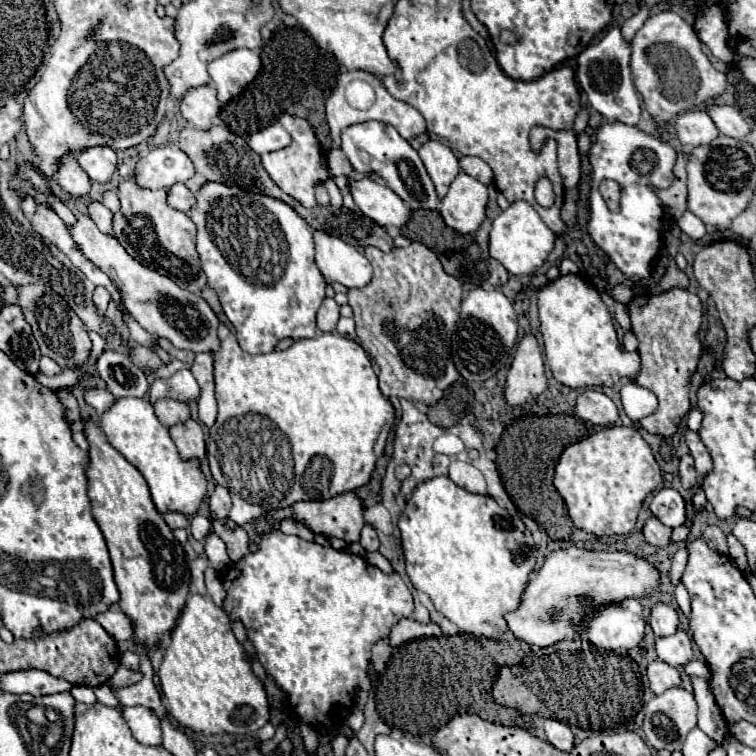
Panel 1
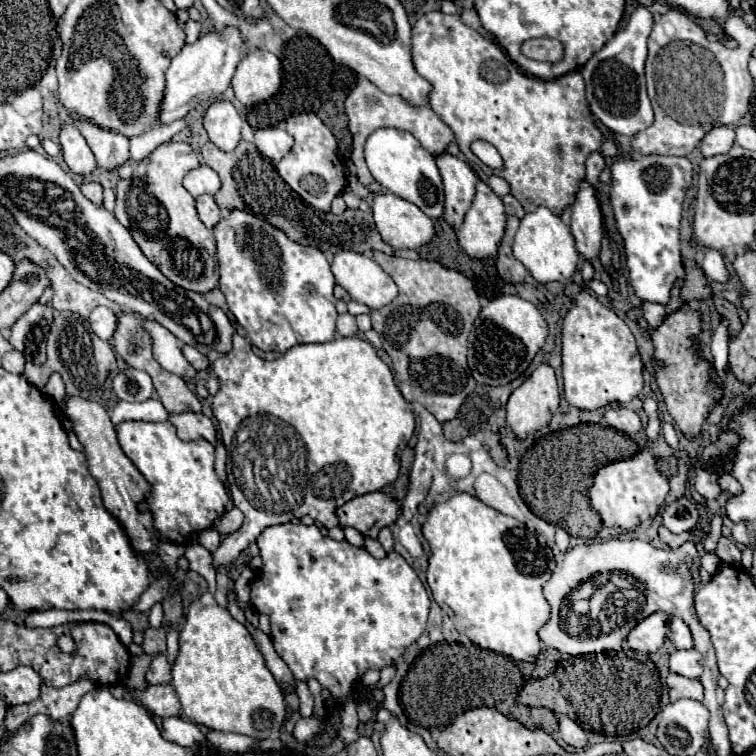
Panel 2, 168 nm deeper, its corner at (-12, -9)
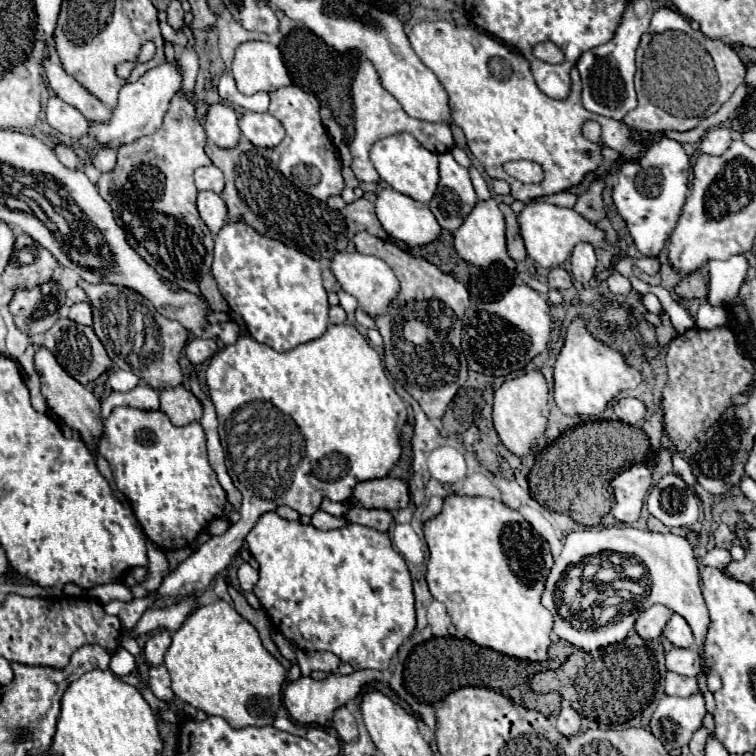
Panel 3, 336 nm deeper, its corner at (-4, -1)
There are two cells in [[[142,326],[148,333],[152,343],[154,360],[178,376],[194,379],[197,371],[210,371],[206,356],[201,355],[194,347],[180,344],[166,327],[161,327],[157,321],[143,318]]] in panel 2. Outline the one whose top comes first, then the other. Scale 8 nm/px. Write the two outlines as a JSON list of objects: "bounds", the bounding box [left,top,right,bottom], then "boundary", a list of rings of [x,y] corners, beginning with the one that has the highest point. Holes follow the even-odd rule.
[{"bounds":[142,318,197,380],"boundary":[[[143,318],[142,326],[150,336],[154,360],[159,363],[160,367],[175,375],[193,380],[197,371],[184,358],[179,339],[176,339],[166,327],[161,327],[157,321]]]},{"bounds":[180,344,210,371],"boundary":[[[180,344],[182,354],[184,354],[184,358],[188,360],[188,363],[194,367],[196,371],[210,371],[210,366],[208,363],[208,359],[206,356],[201,355],[194,347]]]}]

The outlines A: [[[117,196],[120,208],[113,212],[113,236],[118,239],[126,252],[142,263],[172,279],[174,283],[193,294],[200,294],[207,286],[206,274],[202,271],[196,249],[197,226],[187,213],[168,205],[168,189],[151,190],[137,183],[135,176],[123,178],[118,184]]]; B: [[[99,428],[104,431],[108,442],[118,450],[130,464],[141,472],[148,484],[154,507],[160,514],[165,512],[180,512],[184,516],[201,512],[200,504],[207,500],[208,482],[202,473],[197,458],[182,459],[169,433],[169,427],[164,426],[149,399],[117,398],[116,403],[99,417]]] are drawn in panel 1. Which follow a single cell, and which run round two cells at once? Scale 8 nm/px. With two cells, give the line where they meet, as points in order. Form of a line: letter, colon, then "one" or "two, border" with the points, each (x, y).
A: one
B: one

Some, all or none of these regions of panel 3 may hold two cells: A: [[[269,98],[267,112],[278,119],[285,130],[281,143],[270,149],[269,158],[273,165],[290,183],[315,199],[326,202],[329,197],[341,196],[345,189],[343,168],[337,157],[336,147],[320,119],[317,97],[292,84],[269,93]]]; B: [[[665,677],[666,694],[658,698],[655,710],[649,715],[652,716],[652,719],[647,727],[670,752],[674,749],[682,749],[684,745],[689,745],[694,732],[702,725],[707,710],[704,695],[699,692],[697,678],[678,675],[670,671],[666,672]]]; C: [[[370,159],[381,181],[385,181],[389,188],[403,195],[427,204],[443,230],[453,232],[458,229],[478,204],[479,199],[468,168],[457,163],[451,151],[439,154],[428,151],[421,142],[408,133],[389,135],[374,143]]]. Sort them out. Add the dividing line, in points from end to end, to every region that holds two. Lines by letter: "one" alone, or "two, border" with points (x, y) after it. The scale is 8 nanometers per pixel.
A: one
B: two, border (698, 692), (696, 691), (688, 696), (665, 696)
C: two, border (437, 154), (437, 187), (427, 203)

